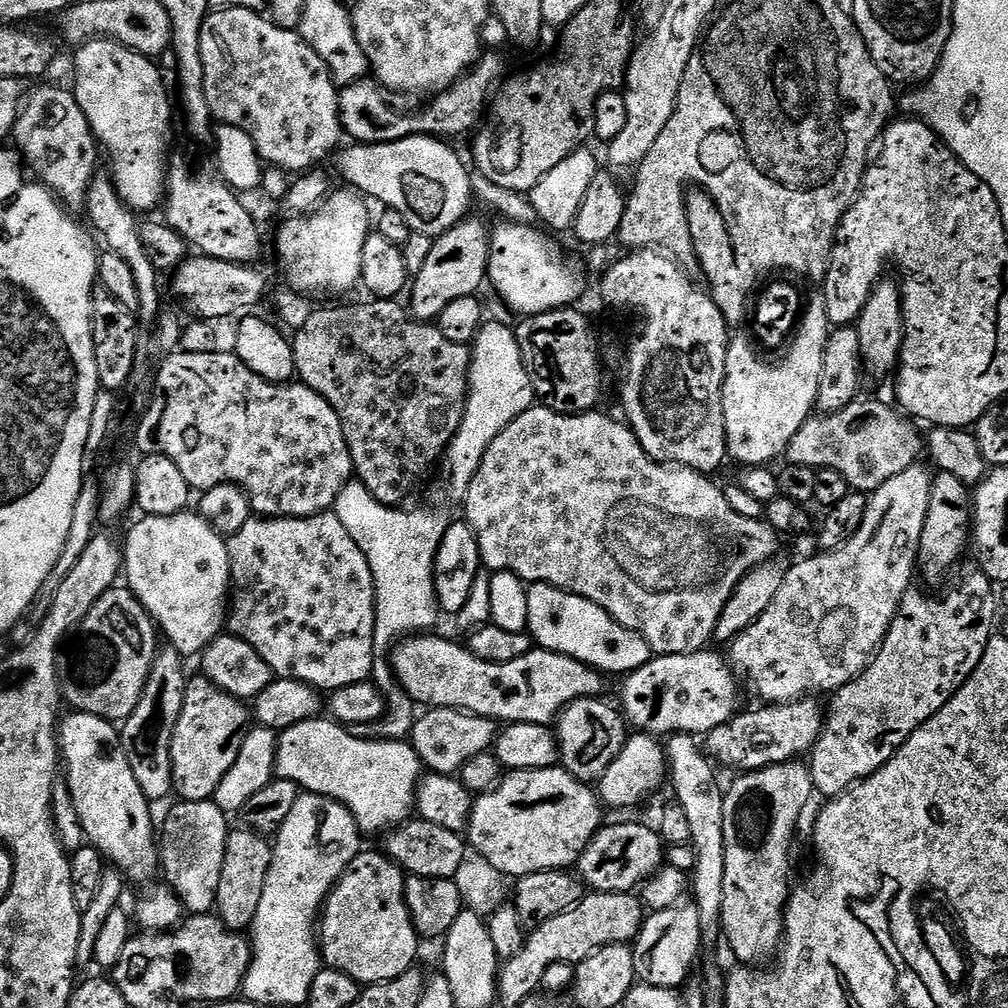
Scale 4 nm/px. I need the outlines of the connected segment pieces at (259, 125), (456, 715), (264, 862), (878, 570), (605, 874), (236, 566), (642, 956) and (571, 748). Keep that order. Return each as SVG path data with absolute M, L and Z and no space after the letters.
M222 8L209 11L202 26L202 70L206 78L206 102L210 102L213 121L238 126L246 134L250 134L256 147L256 153L265 165L282 168L289 174L304 174L320 166L324 159L331 157L341 147L344 128L340 125L340 93L333 80L326 62L318 58L314 46L302 39L299 31L291 28L279 28L267 15L259 16L256 8Z
M434 708L423 713L425 716L415 721L412 725L410 743L417 754L420 755L420 763L425 769L436 774L456 774L474 754L482 754L489 751L496 743L498 724L495 720L488 720L485 716L476 716L472 712L459 712L456 708Z
M247 826L241 827L240 830L241 832L232 830L228 833L225 861L222 864L222 874L218 883L214 909L215 915L220 917L221 922L235 932L251 929L254 914L258 914L258 901L262 898L262 890L266 886L266 874L270 874L270 862L272 861L272 844L263 835Z
M919 463L912 464L906 470L902 470L902 474L890 478L890 482L886 482L877 492L871 493L868 496L866 518L862 518L862 526L858 526L858 534L854 534L854 538L850 538L850 542L846 542L841 548L834 548L831 551L821 551L819 553L821 556L812 556L809 560L798 561L797 564L795 561L788 569L786 582L782 582L778 594L774 594L774 602L770 602L770 606L766 606L766 610L758 619L746 630L742 630L730 642L729 648L732 649L726 652L726 656L730 661L731 667L734 669L737 677L744 679L745 676L748 679L748 684L752 687L753 694L761 696L764 699L761 701L765 705L788 704L791 700L803 700L811 697L813 694L820 694L816 692L825 692L825 694L836 692L853 680L872 661L877 648L879 648L880 643L886 638L886 634L894 622L896 611L900 605L900 599L904 597L904 593L909 588L913 587L912 571L918 568L920 539L922 538L922 530L926 526L926 514L929 512L933 478L931 471L927 472L926 469L920 467Z
M612 824L601 827L578 861L578 875L594 892L632 892L665 863L660 833L648 824Z
M335 511L306 518L256 516L238 534L227 537L226 543L232 571L227 631L250 642L262 662L270 666L273 677L306 682L328 694L371 677L376 625L374 574L370 574L366 554L358 550L358 542L338 522Z
M684 902L675 908L651 913L640 928L632 954L637 981L650 986L679 989L689 979L687 976L702 954L699 916L695 904Z
M600 698L576 700L570 706L562 709L554 724L556 743L560 745L559 763L574 778L585 782L599 781L600 776L606 774L610 762L614 762L614 758L618 758L618 754L623 750L624 744L628 741L630 735L623 715L615 707L612 709L610 705L603 704L604 702Z

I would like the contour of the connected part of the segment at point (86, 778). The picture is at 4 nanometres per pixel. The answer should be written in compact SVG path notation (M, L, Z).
M72 710L69 711L69 713L69 716L66 717L67 715L65 715L58 724L58 748L62 753L63 771L64 768L68 771L68 773L66 773L66 779L68 781L68 785L70 786L70 795L74 798L74 807L78 810L78 818L82 818L82 830L84 831L85 841L87 841L91 847L94 847L100 851L101 854L104 855L105 861L107 861L111 867L119 868L120 871L124 873L125 877L131 881L131 883L133 880L134 883L140 884L139 886L151 885L153 881L157 879L156 871L158 874L162 868L161 858L158 851L158 836L155 831L152 833L152 812L148 809L151 808L150 802L142 794L142 786L138 786L137 780L134 779L134 770L130 770L130 762L126 758L126 750L120 741L120 733L117 725L111 720L103 720L102 718L98 718L89 712L77 712Z

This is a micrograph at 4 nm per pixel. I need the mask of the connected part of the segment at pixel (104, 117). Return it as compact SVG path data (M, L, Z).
M97 38L87 40L86 43L79 45L75 49L76 52L76 88L74 87L74 95L78 106L82 106L82 114L86 114L86 122L92 127L92 132L96 135L96 143L101 149L104 148L112 155L112 169L110 175L113 182L116 183L116 189L122 199L132 207L132 211L137 214L148 212L151 208L156 208L165 203L166 189L168 186L168 169L170 167L170 159L168 160L168 147L172 144L172 104L168 101L168 88L164 85L164 76L156 69L157 61L155 59L138 54L134 50L130 50L126 46L122 46L116 40L106 40Z

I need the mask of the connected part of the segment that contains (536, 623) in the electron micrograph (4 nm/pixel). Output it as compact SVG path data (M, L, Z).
M543 582L533 583L527 593L527 631L533 641L548 652L566 654L578 662L589 664L602 674L627 674L646 666L646 662L652 659L654 653L651 646L634 630L619 624L602 606Z

